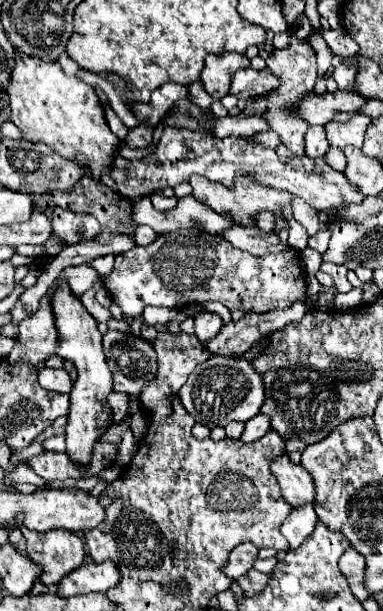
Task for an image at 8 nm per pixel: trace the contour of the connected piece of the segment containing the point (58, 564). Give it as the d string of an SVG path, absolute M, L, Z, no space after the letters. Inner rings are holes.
M20 525L19 529L22 535L26 537L26 553L32 561L36 561L36 565L42 567L40 573L40 581L44 585L56 585L68 571L74 571L76 567L80 567L84 563L84 543L80 537L76 537L70 531L46 531L44 535L40 535L40 531L26 529Z

